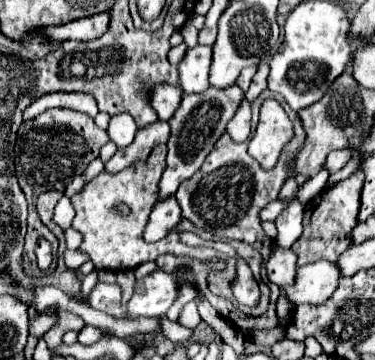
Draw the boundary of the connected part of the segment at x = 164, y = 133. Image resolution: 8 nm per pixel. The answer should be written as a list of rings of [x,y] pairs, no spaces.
[[[156,121],[144,129],[140,129],[134,137],[134,141],[126,149],[118,149],[114,157],[106,163],[106,171],[118,173],[126,165],[132,165],[134,161],[146,161],[152,147],[158,143],[166,143],[170,137],[170,125],[166,121]]]

